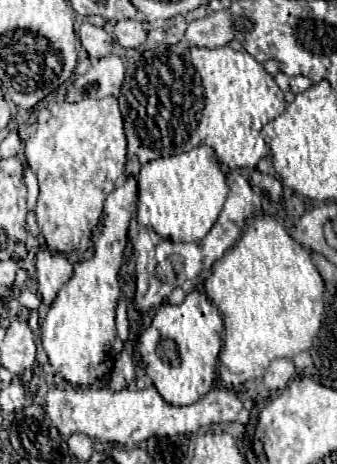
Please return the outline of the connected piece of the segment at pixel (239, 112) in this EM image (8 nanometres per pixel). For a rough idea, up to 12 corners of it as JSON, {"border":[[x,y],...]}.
{"border":[[174,44],[128,60],[126,176],[214,148],[268,156],[286,110],[246,50]]}

